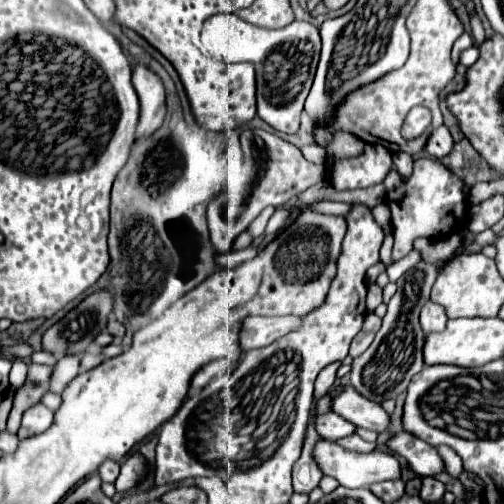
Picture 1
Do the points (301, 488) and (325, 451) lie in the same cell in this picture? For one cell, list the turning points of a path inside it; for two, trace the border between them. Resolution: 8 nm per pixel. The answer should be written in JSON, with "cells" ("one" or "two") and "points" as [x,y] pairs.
{"cells":"two","points":[[320,438],[319,442],[315,443],[313,453],[314,460],[318,462],[319,469],[322,469],[322,472],[325,475]]}

